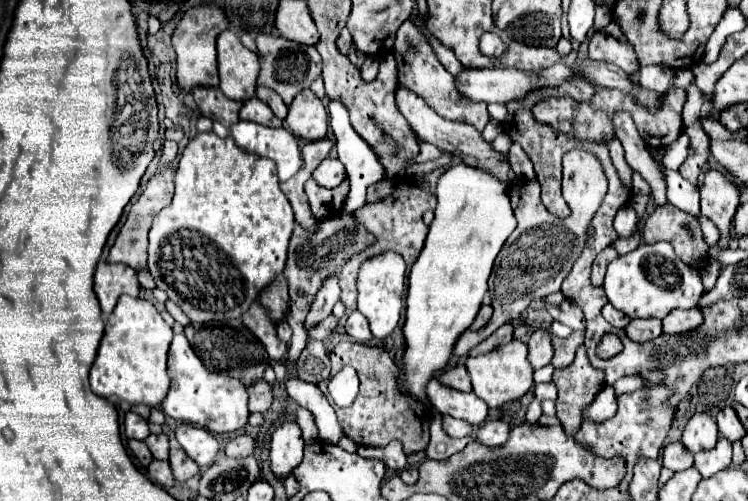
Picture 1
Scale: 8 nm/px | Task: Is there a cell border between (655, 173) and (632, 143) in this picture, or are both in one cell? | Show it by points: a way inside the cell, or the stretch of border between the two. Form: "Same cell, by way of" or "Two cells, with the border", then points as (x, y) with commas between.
Same cell, by way of (643, 162)

